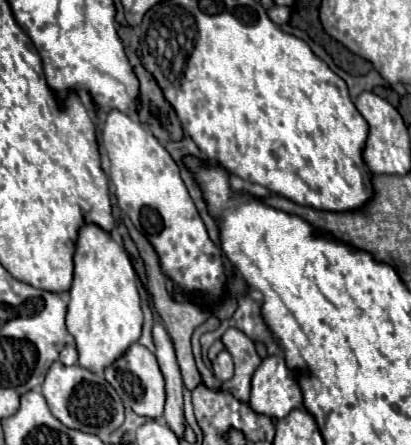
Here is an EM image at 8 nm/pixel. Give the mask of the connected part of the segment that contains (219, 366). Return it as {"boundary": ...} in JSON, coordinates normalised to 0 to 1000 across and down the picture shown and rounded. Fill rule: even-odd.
{"boundary":[[[552,787],[533,791],[533,800],[518,809],[518,840],[533,858],[547,858],[567,845],[567,809]]]}

